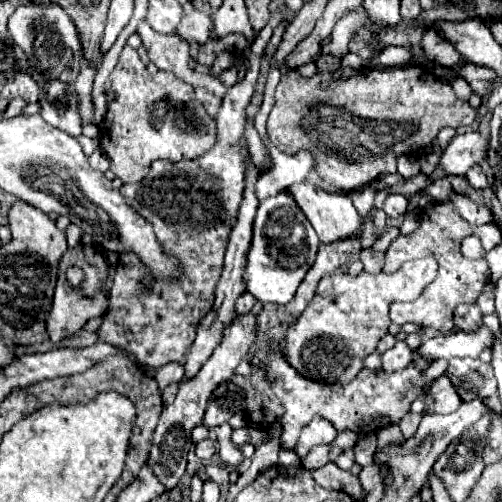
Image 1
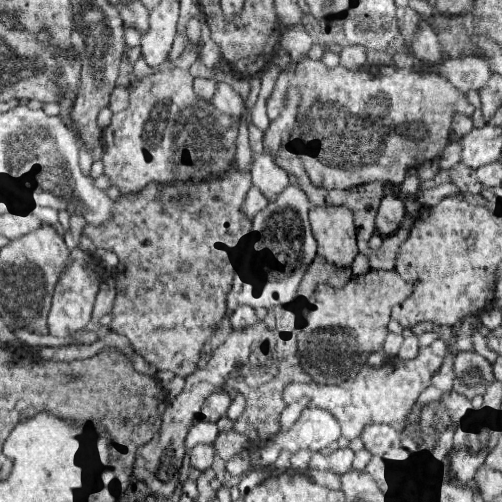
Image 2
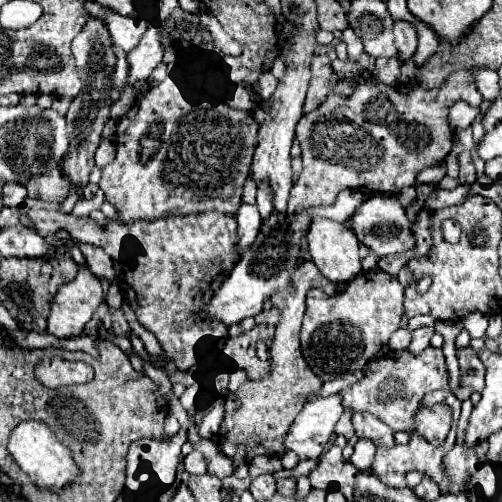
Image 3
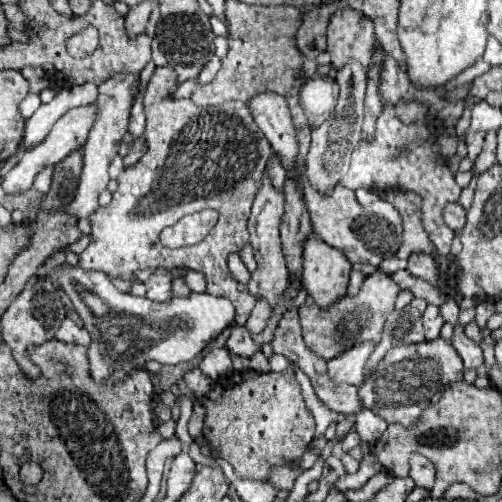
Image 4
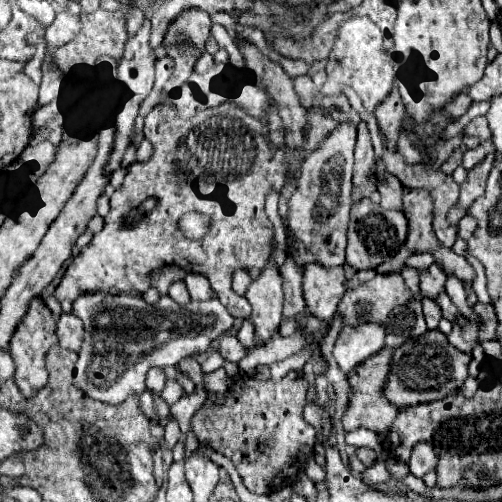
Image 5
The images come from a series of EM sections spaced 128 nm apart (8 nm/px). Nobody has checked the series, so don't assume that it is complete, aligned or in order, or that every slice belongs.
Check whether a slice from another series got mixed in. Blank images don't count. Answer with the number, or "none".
none

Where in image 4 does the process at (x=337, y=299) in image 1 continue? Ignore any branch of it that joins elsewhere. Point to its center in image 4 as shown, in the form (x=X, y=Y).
(x=358, y=319)

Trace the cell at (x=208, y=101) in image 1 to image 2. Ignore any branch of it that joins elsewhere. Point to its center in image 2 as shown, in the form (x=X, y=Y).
(x=205, y=88)

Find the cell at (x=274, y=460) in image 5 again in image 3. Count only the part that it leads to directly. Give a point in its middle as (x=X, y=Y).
(x=267, y=407)

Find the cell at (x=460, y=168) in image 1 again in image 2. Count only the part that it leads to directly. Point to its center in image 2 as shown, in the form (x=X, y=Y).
(x=484, y=146)

